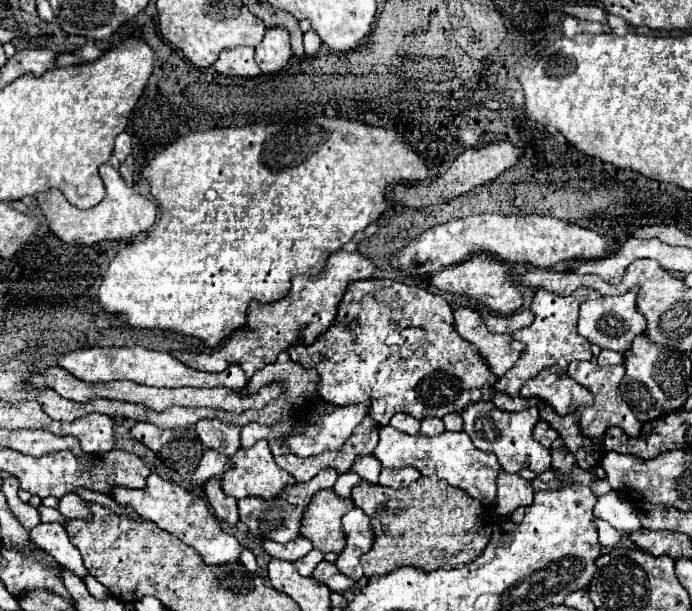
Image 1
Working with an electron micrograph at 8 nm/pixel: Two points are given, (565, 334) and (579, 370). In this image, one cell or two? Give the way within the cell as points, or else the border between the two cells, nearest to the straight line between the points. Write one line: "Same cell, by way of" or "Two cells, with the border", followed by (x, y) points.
Two cells, with the border (566, 374), (568, 365), (572, 361), (589, 361), (594, 359)

